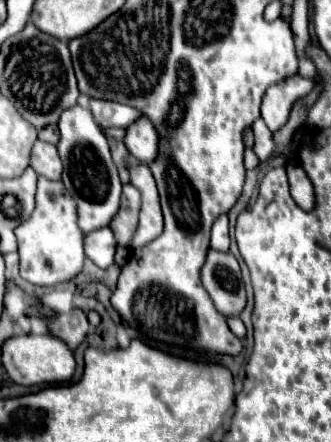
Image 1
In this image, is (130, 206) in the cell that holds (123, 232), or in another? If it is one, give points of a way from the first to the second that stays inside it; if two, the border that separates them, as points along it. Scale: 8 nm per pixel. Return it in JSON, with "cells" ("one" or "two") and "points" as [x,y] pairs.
{"cells":"one","points":[[126,219]]}

